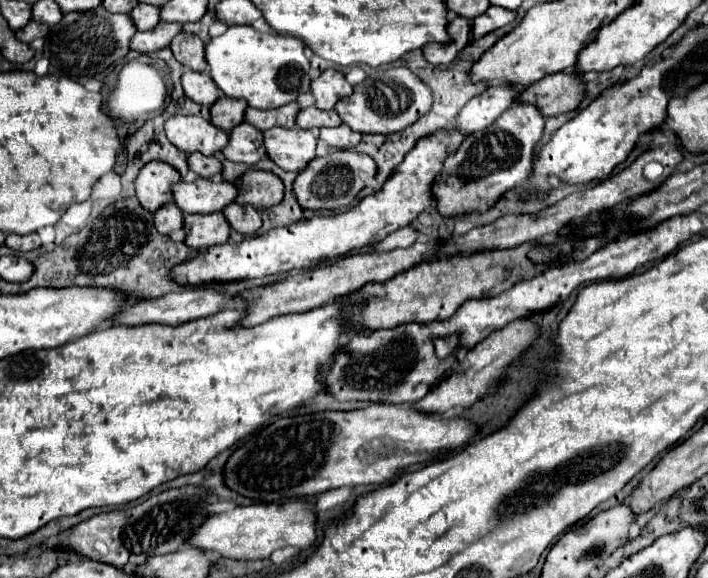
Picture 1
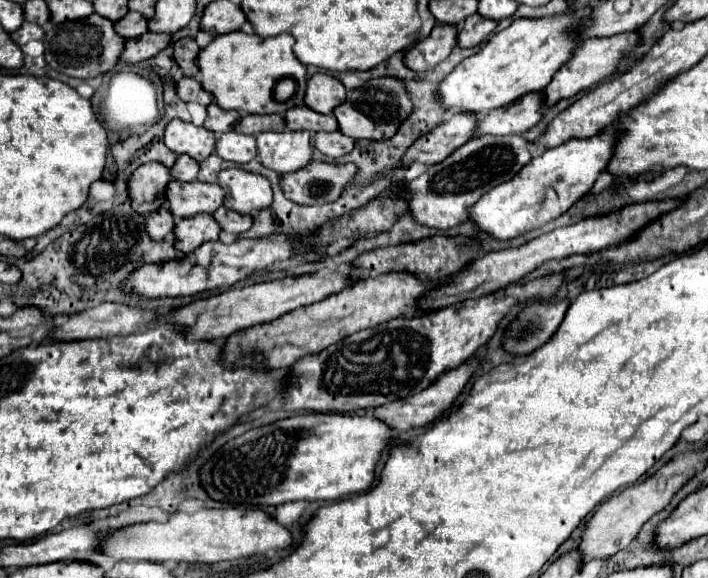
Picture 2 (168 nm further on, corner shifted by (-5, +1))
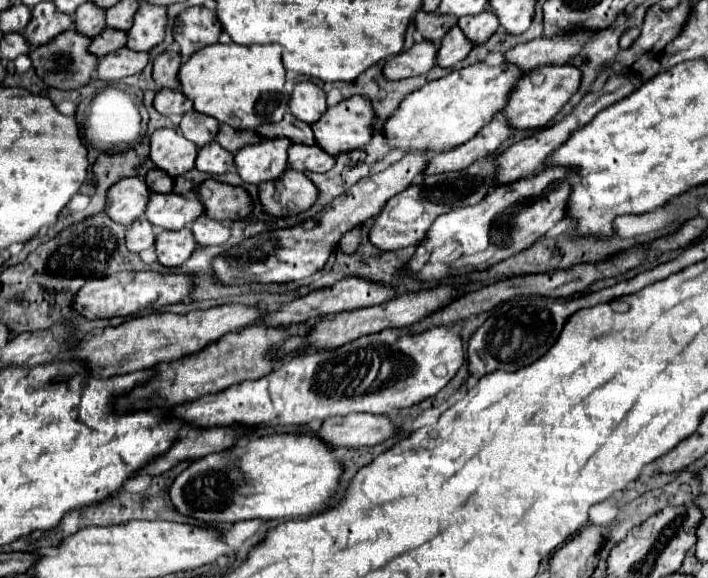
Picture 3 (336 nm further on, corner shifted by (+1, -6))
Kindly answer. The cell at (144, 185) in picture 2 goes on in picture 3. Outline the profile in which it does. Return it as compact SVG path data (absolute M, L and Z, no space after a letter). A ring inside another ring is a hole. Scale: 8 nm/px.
M122 178L108 192L106 214L114 218L114 222L130 226L136 218L146 212L148 200L150 188L144 178Z

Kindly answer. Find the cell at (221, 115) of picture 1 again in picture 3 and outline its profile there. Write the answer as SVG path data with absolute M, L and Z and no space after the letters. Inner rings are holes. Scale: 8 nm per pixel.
M194 110L194 112L188 112L182 116L180 130L182 130L184 138L188 138L190 142L194 142L200 148L200 146L210 144L216 138L220 124L214 122L214 118L208 118L206 114Z

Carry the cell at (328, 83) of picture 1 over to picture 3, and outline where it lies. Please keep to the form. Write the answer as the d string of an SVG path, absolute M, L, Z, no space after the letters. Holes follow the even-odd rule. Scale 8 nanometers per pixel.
M300 82L294 86L290 98L292 114L308 124L314 124L326 112L326 94L314 82Z

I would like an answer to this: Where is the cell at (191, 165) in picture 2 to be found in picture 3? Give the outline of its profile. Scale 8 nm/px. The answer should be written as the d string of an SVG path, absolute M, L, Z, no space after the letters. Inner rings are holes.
M154 168L154 170L150 170L150 172L146 174L146 184L148 184L150 190L154 190L154 192L172 192L172 188L174 188L174 178L172 178L170 174L166 174L164 170Z

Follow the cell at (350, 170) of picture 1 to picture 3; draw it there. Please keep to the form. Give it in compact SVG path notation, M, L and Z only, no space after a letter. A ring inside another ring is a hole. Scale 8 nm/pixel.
M292 168L282 174L276 182L260 184L260 202L266 214L276 218L296 216L306 212L318 198L318 190L304 172Z

